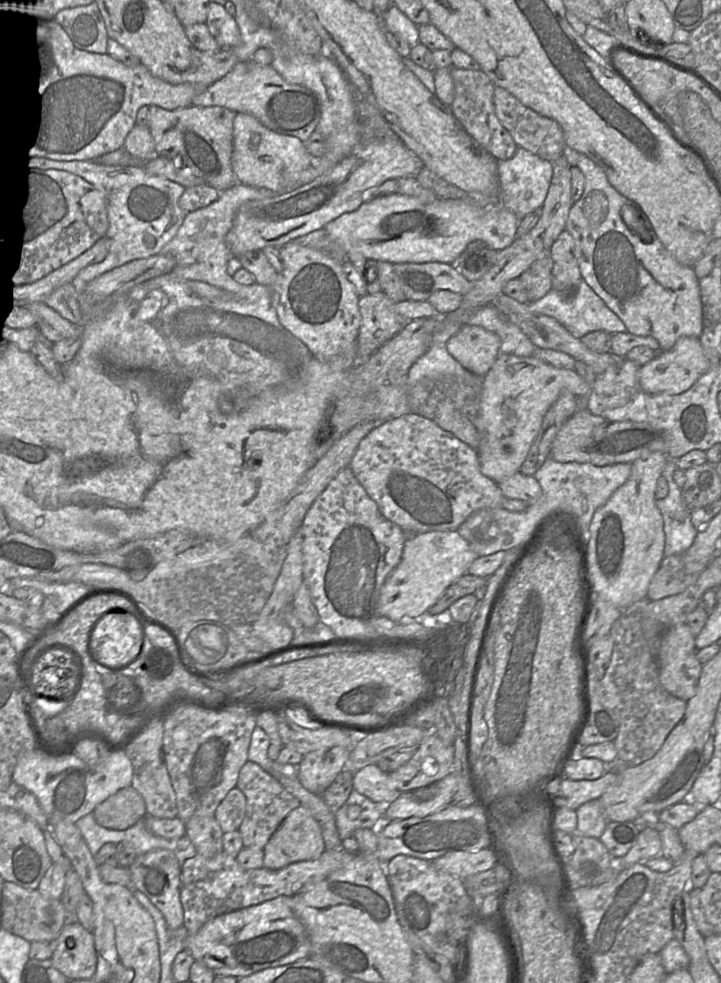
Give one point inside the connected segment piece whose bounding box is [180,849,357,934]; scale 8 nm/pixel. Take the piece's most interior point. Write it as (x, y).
(210, 886)

